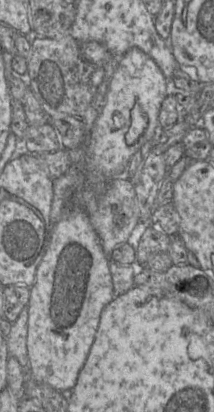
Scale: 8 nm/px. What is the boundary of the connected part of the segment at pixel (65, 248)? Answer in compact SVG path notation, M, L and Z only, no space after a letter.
M79 207L67 210L52 229L27 305L28 376L35 381L58 391L75 387L95 341L102 312L114 299L108 257L88 214Z

